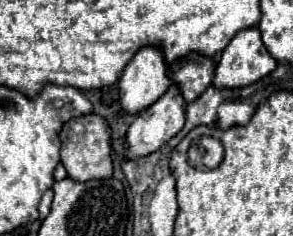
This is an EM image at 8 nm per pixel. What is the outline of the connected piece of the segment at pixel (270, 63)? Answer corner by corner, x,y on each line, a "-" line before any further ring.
258,27
242,29
224,49
212,85
216,87
246,87
276,69
276,59
262,43

